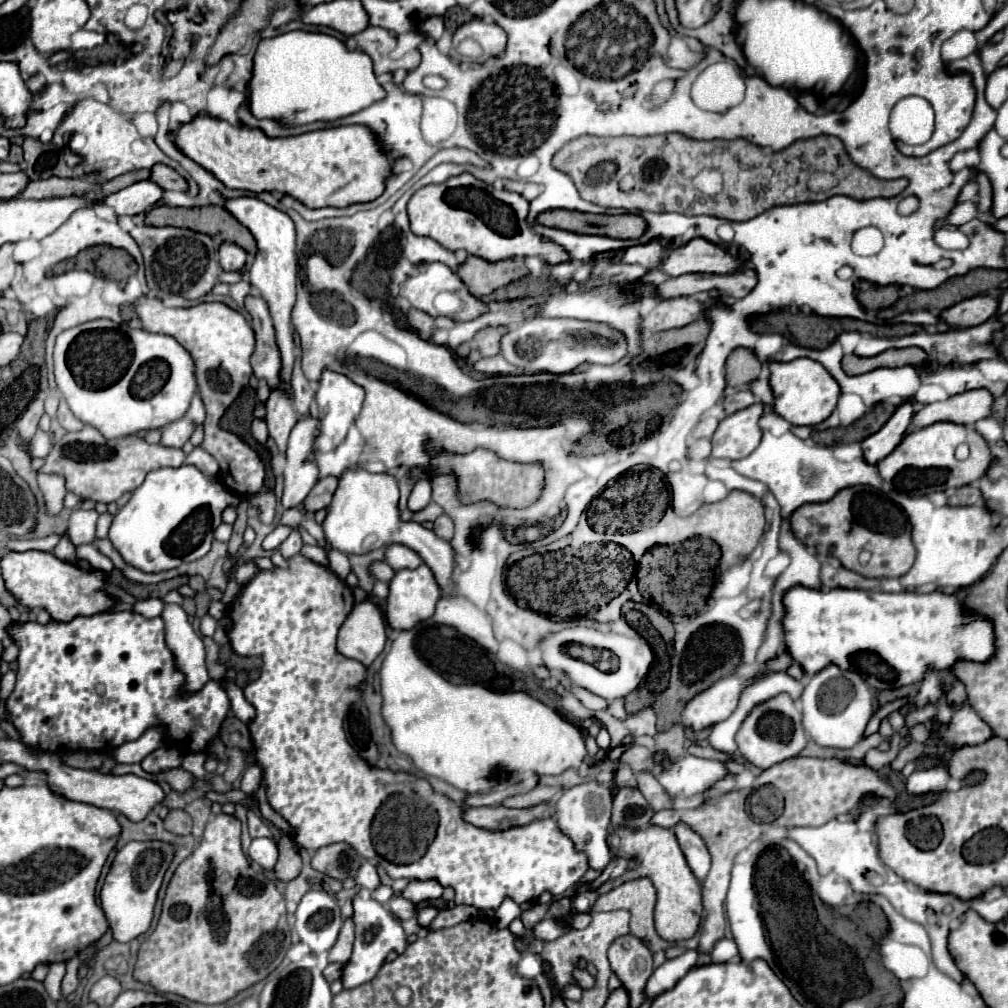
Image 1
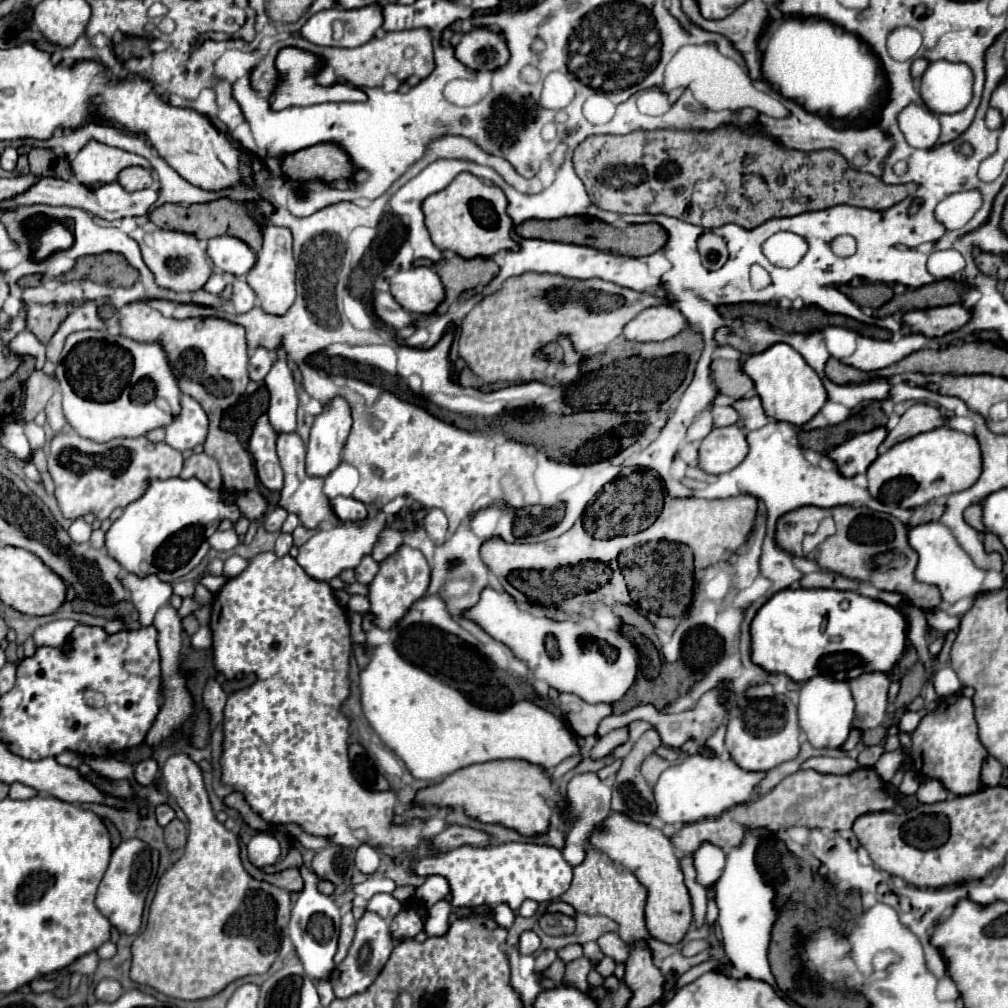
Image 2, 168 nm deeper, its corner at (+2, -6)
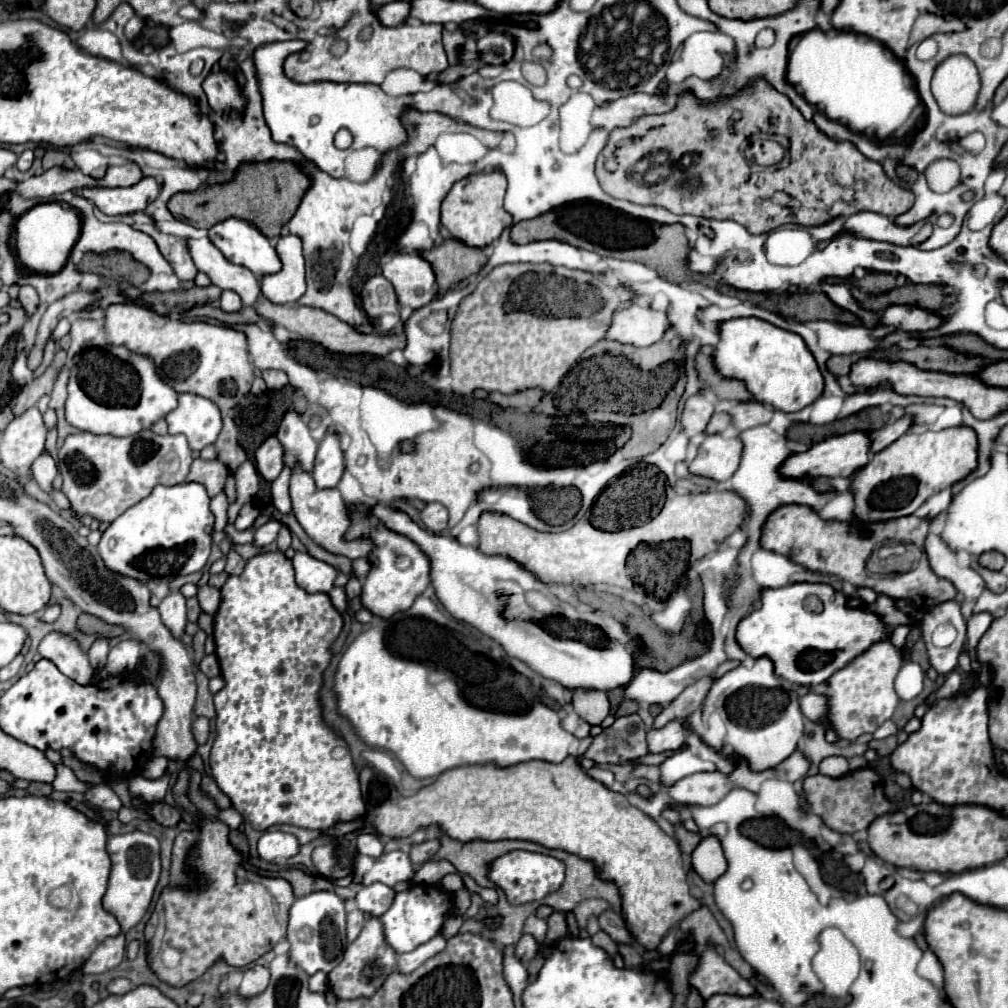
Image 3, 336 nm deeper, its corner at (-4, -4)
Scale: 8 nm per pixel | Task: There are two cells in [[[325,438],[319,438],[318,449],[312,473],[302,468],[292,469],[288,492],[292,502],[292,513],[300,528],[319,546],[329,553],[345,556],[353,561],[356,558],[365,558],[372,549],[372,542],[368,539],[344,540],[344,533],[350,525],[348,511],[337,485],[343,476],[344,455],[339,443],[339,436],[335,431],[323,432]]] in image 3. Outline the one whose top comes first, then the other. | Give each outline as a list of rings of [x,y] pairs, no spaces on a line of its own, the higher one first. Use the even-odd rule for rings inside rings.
[[[325,431],[323,434],[325,438],[319,438],[312,478],[316,488],[335,488],[343,476],[344,452],[335,431]]]
[[[302,468],[292,469],[290,485],[288,488],[292,502],[292,513],[300,528],[319,546],[329,553],[345,556],[353,561],[356,558],[365,558],[372,549],[372,542],[368,539],[344,540],[344,533],[350,525],[348,511],[337,487],[328,489],[316,488],[312,473],[305,472]]]

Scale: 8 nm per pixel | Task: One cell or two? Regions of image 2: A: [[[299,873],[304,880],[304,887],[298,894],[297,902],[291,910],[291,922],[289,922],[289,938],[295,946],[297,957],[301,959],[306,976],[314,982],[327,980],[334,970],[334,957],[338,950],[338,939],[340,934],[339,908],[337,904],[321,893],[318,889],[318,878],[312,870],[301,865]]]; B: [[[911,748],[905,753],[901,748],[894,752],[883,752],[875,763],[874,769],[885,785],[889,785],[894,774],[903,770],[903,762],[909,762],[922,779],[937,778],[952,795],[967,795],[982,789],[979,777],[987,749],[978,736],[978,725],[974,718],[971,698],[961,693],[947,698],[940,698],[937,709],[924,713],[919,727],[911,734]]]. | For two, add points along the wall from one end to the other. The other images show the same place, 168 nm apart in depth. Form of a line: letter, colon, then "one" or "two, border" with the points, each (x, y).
A: one
B: one

